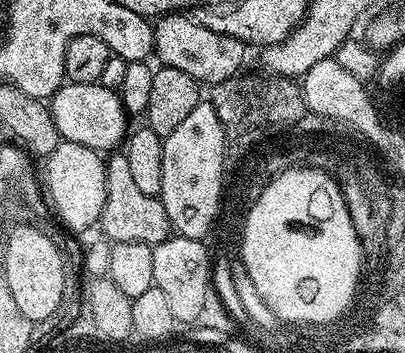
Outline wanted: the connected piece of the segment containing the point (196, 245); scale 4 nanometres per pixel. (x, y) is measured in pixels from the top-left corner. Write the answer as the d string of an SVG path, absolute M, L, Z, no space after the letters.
M172 234L160 244L152 245L152 253L154 254L154 287L163 290L177 325L188 326L199 321L201 319L199 316L205 315L206 298L210 295L208 283L212 280L212 264L208 261L209 248L200 240Z

